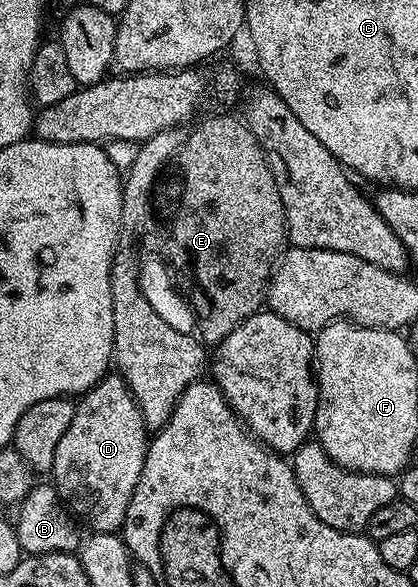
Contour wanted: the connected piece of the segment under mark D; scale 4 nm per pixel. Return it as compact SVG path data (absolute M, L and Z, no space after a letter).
M118 374L104 375L75 405L70 427L54 450L50 480L71 515L84 519L92 532L116 532L123 529L134 486L138 486L150 432L130 386Z

